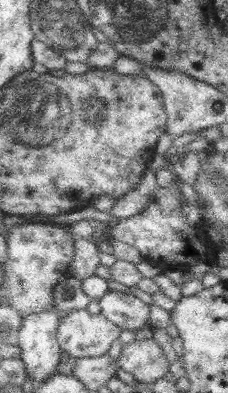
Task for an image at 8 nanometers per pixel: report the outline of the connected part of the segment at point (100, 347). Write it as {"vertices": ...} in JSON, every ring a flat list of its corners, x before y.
{"vertices":[[84,309,69,312,61,318,58,338,60,347,68,353,68,356,78,360,109,354,116,339,120,338,120,332,122,329,114,322,102,318,101,313,92,314]]}

